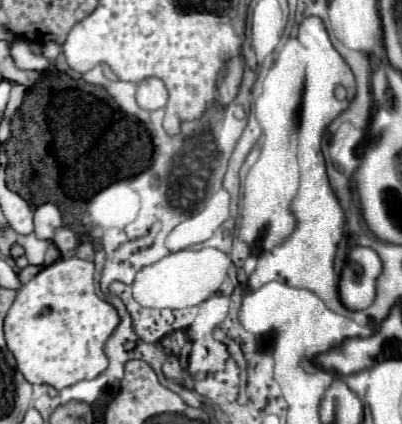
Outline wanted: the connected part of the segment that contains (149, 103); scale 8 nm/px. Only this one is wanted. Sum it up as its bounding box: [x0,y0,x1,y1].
[137,77,167,111]

